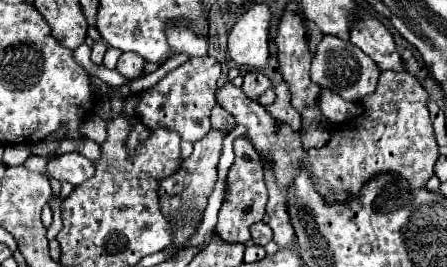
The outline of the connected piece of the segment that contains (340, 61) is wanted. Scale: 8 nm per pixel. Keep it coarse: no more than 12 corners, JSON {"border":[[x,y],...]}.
{"border":[[323,36],[311,80],[357,102],[375,92],[379,66],[337,36]]}

